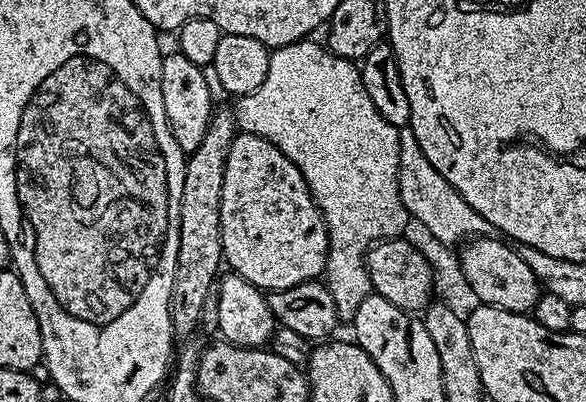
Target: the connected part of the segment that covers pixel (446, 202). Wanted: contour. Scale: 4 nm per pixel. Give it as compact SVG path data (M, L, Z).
M408 125L401 126L398 130L400 139L400 167L398 168L398 186L400 187L400 199L404 203L407 214L414 217L419 226L428 231L440 243L451 247L465 242L467 239L475 237L492 237L495 236L496 230L488 219L484 219L468 204L466 200L428 163L428 155L424 155L422 142L416 139L412 127Z

